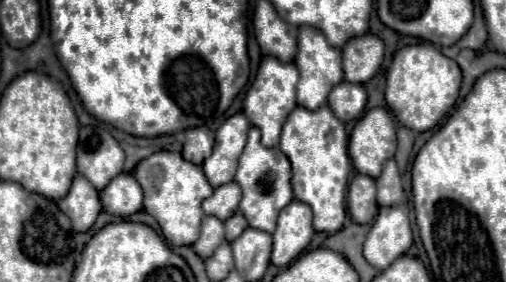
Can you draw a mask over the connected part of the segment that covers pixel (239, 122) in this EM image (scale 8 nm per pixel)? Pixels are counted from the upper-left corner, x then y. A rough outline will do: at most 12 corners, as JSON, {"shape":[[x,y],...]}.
{"shape":[[234,114],[202,164],[212,188],[234,180],[250,122]]}

